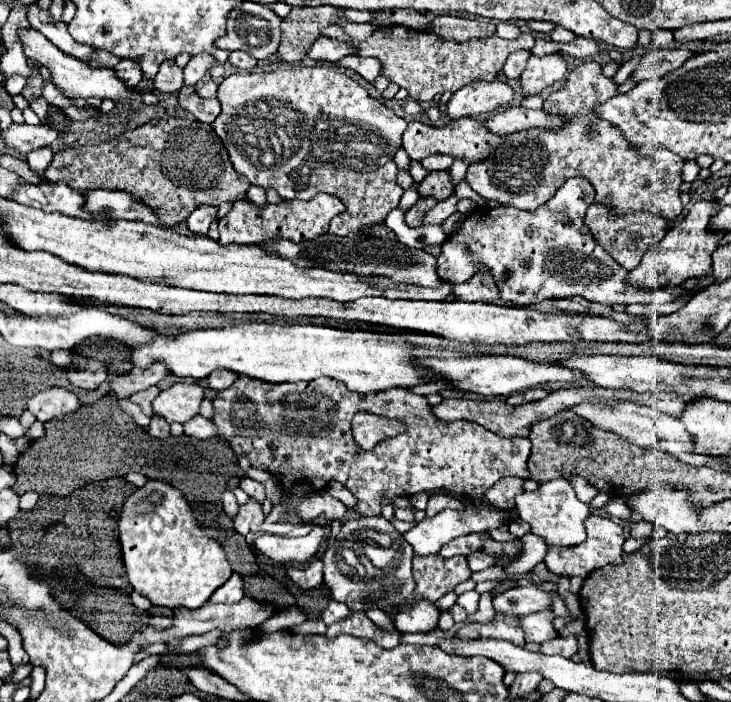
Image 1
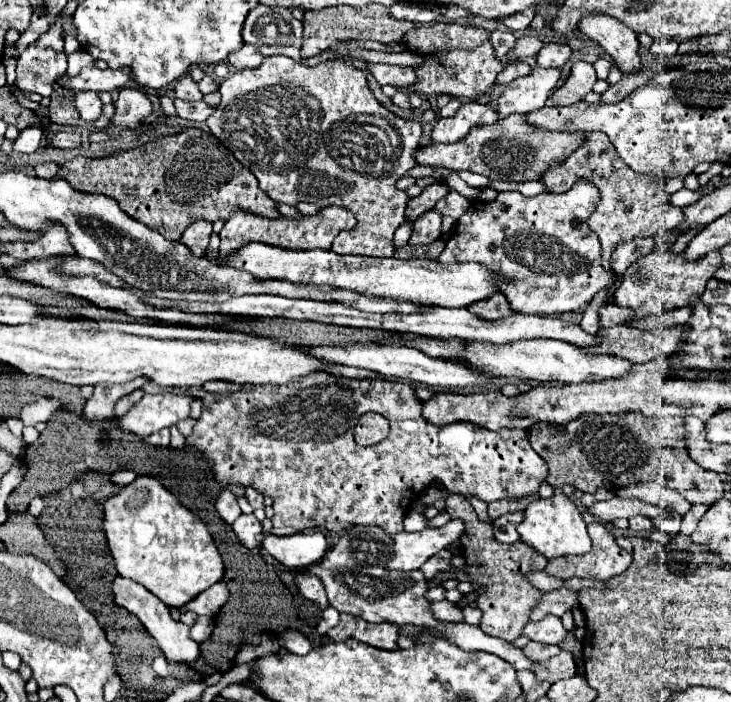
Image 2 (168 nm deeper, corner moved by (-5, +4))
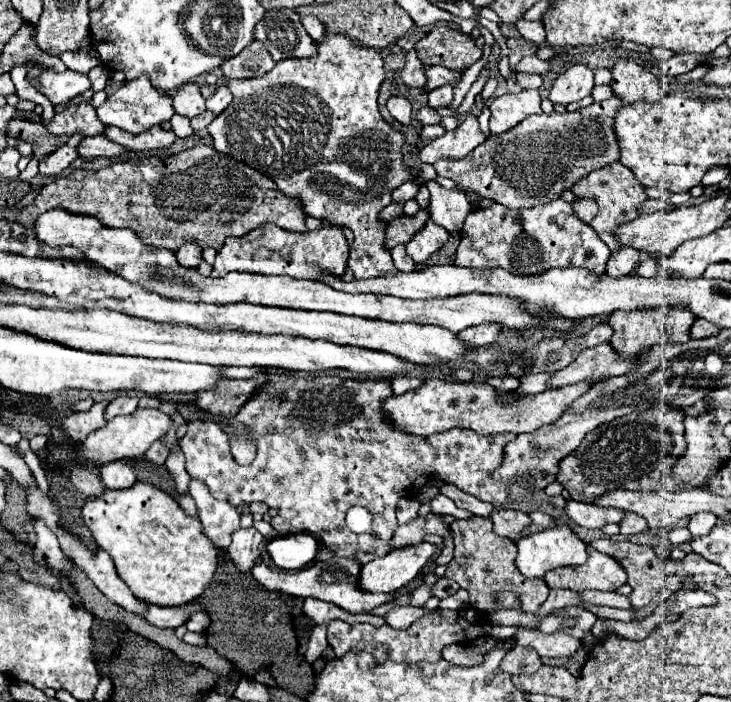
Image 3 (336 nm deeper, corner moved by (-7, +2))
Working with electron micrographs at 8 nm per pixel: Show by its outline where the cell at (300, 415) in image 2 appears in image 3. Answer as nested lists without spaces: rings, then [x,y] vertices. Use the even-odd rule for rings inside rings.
[[[272,373],[268,383],[258,389],[254,399],[244,405],[236,417],[216,417],[218,421],[228,421],[236,427],[250,427],[258,445],[258,457],[246,467],[236,465],[230,453],[228,437],[220,433],[220,425],[214,421],[192,421],[188,423],[188,433],[180,439],[180,449],[186,457],[186,471],[192,479],[204,481],[212,497],[218,501],[228,501],[234,507],[264,501],[268,507],[278,509],[278,515],[272,519],[272,527],[280,535],[310,533],[318,537],[320,543],[336,557],[358,559],[362,565],[376,557],[384,557],[390,551],[388,541],[392,539],[392,529],[398,525],[396,503],[404,495],[414,497],[426,485],[428,475],[438,475],[442,481],[454,483],[464,493],[470,493],[496,507],[532,495],[532,489],[524,489],[524,485],[500,485],[500,481],[492,481],[490,477],[490,473],[500,467],[504,445],[516,437],[514,433],[480,437],[466,429],[452,429],[446,433],[434,433],[430,437],[408,437],[406,433],[396,433],[396,429],[384,421],[384,415],[380,415],[380,401],[390,395],[392,389],[386,381],[354,381],[338,377],[294,379]],[[354,505],[360,505],[372,513],[374,521],[370,533],[358,535],[348,531],[344,517]]]

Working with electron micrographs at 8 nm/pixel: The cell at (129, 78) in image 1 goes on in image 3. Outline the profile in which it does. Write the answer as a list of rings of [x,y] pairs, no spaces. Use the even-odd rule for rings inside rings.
[[[42,71],[38,75],[38,91],[56,107],[62,103],[68,103],[76,95],[90,89],[90,81],[86,75],[78,71]]]

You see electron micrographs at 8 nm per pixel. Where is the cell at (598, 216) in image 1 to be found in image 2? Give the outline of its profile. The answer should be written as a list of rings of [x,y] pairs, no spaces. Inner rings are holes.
[[[636,237],[636,239],[630,239],[630,241],[624,241],[624,243],[618,243],[612,251],[612,257],[610,257],[610,267],[622,275],[636,259],[648,255],[654,247],[654,237]]]

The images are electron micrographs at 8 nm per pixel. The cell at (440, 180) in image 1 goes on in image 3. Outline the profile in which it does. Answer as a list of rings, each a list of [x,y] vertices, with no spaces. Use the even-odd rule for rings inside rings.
[[[420,211],[416,217],[398,217],[394,221],[388,223],[386,227],[386,239],[384,239],[384,247],[386,249],[394,249],[396,245],[404,245],[408,243],[430,219],[428,211]]]

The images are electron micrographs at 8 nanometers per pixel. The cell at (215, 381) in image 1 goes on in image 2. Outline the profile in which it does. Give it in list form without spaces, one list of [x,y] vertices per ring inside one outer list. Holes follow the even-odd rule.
[[[206,381],[202,387],[210,393],[230,393],[240,389],[236,383],[228,383],[228,381]]]

